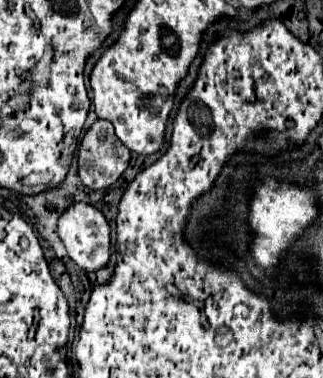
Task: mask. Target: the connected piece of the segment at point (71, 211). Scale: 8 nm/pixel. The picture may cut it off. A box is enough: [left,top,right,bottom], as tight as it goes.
[58,203,110,271]

